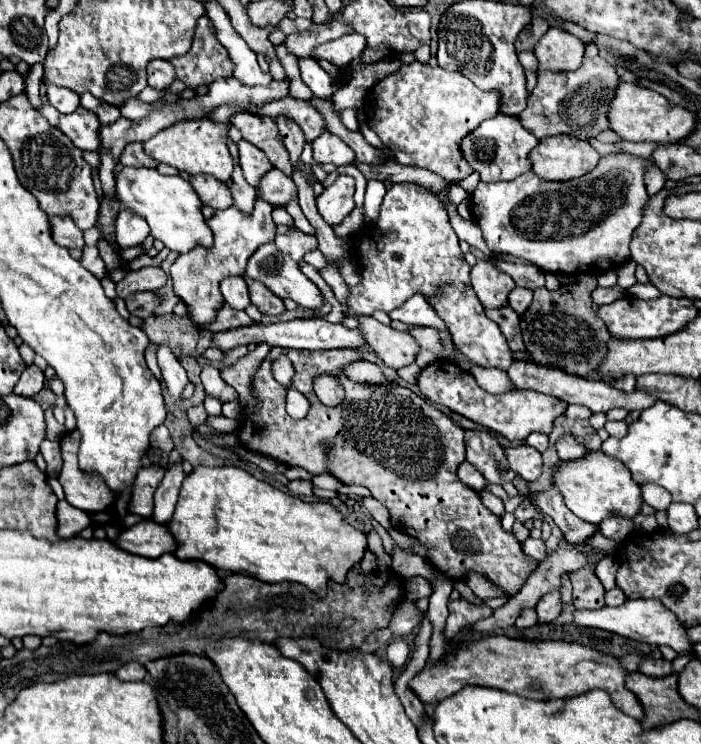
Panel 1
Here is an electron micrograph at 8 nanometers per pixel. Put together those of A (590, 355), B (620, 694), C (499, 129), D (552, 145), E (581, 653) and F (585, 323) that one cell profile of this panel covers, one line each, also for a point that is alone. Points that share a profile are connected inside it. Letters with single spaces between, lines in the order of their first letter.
A F
B E
C
D

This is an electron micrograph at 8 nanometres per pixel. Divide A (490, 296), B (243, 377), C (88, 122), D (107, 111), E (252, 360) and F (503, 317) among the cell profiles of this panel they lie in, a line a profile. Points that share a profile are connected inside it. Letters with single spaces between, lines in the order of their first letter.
A
B E
C
D
F

